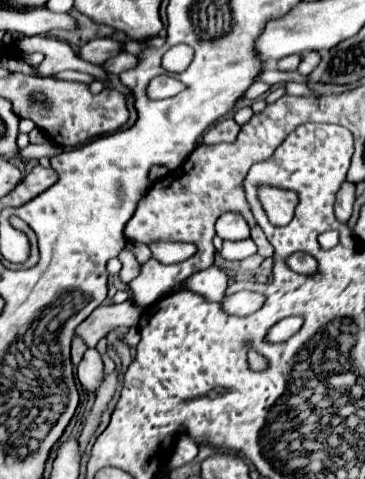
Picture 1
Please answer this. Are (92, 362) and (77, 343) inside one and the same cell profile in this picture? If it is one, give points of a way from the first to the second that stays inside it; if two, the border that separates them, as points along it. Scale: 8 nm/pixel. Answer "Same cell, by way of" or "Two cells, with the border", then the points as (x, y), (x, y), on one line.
Two cells, with the border (77, 366), (82, 361), (83, 355), (86, 353), (86, 350), (88, 348)

